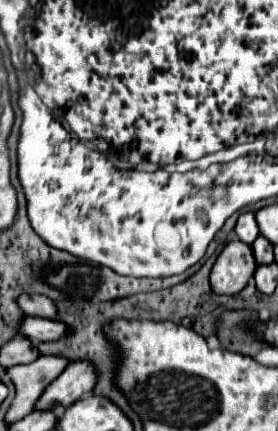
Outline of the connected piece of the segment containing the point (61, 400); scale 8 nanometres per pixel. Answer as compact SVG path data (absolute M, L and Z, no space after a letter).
M71 362L67 368L45 388L33 410L67 408L75 400L89 396L95 384L95 368L89 362Z

